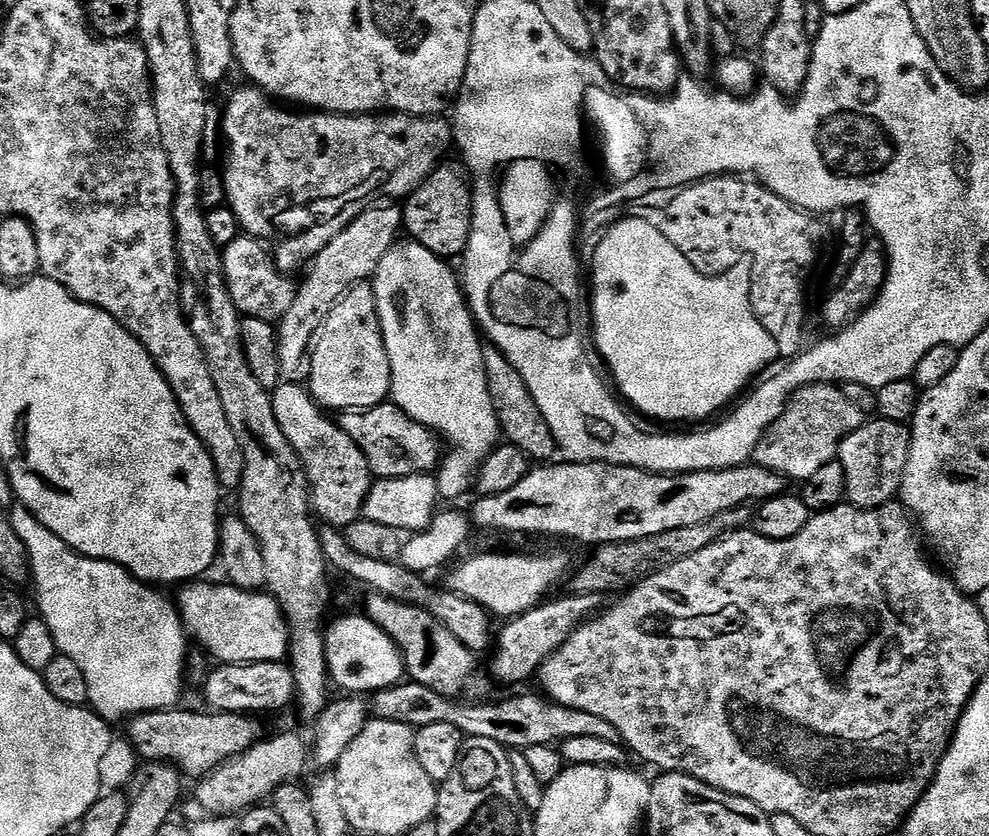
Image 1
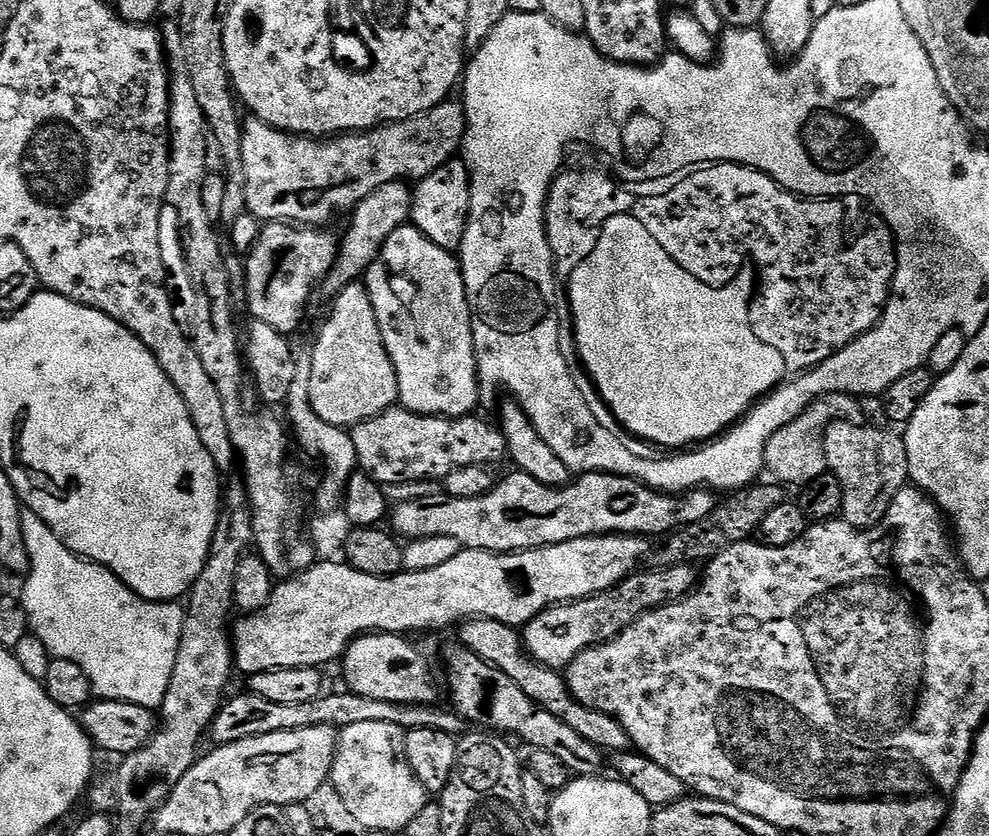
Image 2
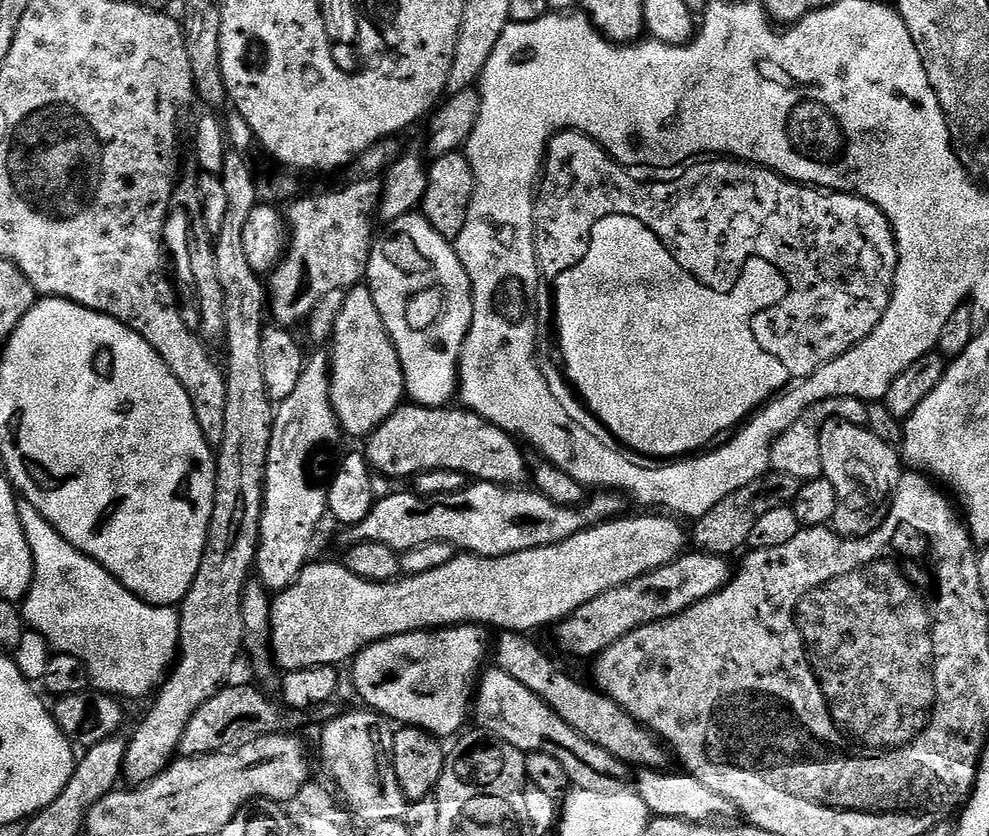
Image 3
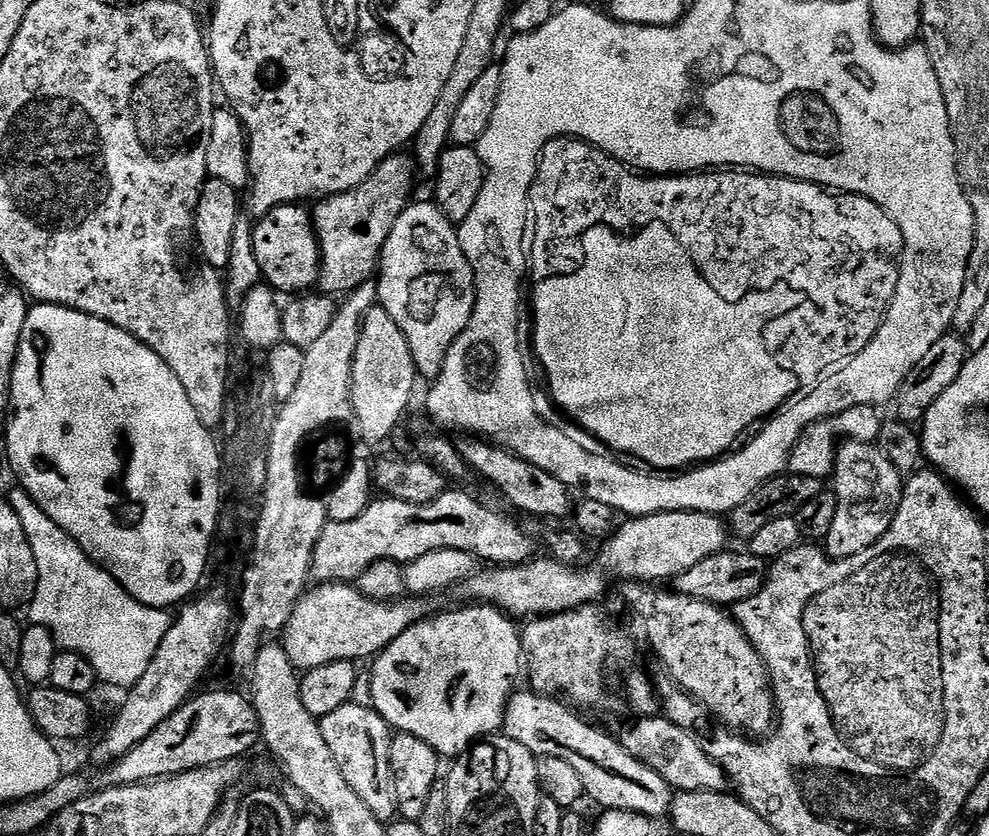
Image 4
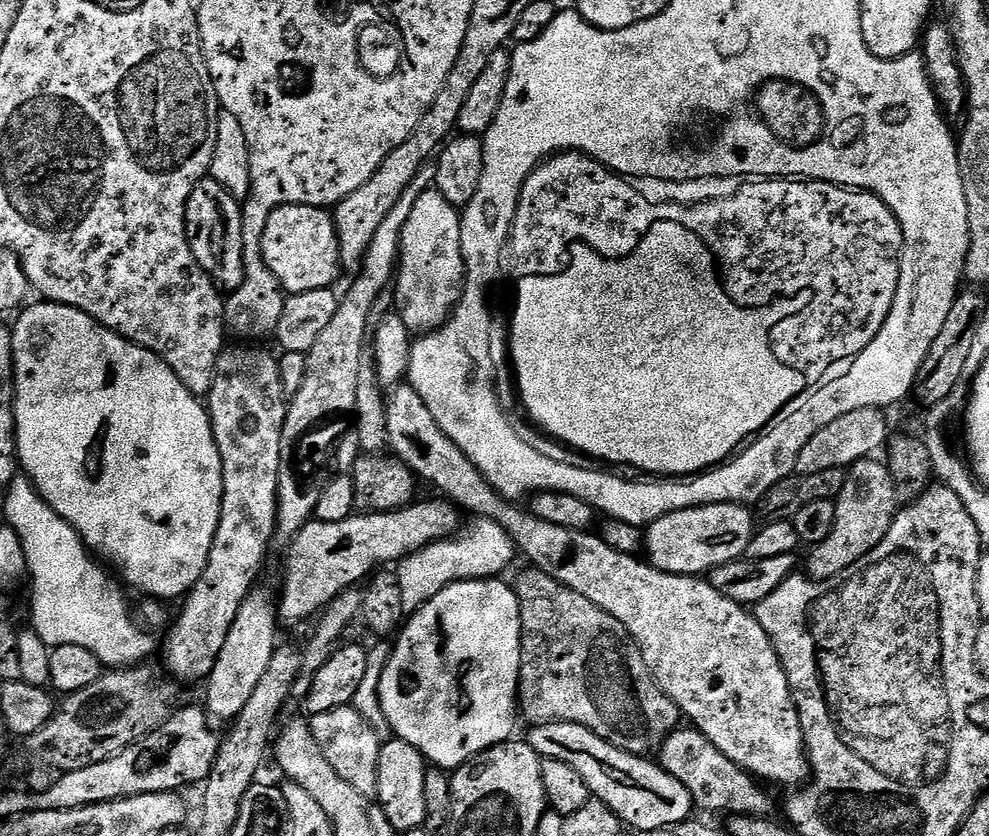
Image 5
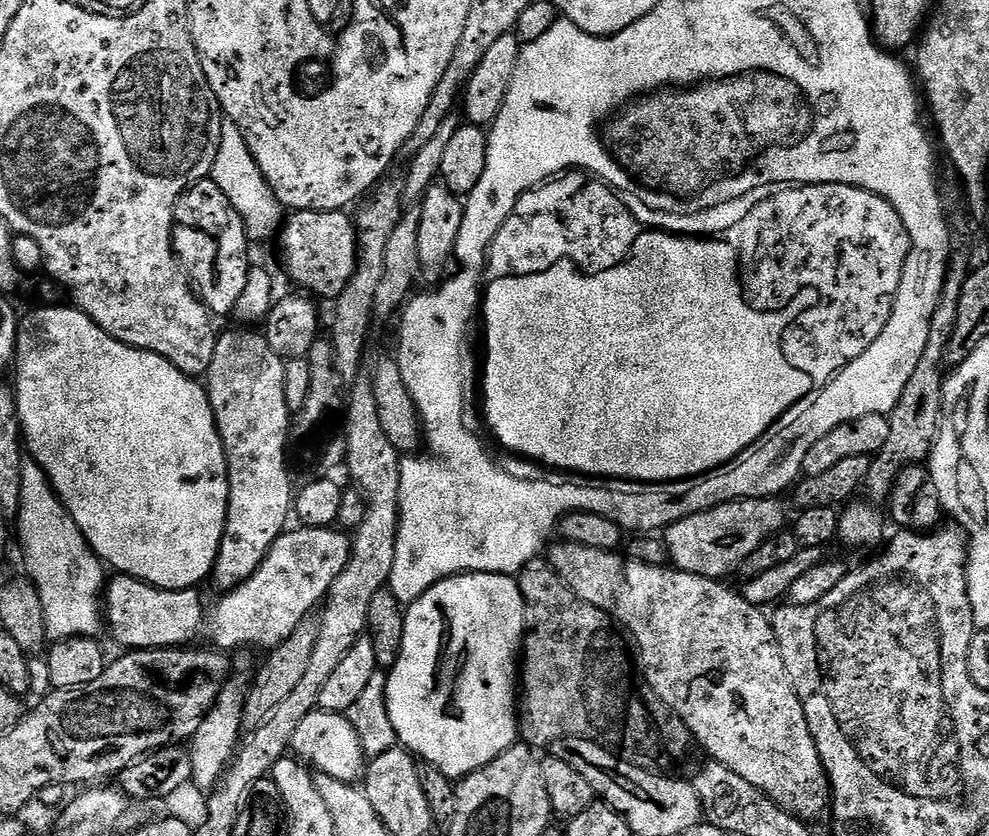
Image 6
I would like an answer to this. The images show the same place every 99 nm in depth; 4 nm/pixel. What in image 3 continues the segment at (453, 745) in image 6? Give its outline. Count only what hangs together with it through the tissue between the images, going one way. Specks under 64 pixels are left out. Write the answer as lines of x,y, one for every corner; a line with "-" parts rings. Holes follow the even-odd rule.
461,624
454,628
427,632
407,632
374,642
356,653
351,661
350,669
352,680
356,683
356,692
368,703
365,705
371,711
380,713
397,725
424,728
437,738
455,737
465,727
464,719
467,716
469,719
474,704
474,689
485,667
484,655
490,652
489,645
488,648
484,645
484,632
483,627

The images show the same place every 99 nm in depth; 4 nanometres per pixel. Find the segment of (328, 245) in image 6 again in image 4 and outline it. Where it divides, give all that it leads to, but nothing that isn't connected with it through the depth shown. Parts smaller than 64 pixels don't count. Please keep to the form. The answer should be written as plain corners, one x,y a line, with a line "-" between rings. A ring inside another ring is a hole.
294,203
280,204
277,208
270,209
255,221
252,238
254,258
258,260
263,283
269,288
280,294
302,294
313,287
320,263
320,243
316,241
312,213
307,207

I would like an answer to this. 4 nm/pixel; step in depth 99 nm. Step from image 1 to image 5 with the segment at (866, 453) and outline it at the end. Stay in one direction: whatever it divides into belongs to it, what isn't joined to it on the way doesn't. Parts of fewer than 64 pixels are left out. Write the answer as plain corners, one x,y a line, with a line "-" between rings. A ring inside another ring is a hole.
876,458
860,460
847,469
844,485
835,499
834,526
828,537
809,551
812,553
808,556
806,572
811,579
829,580
842,574
842,570
866,558
866,554
886,538
898,511
898,501
891,470
887,463
878,461

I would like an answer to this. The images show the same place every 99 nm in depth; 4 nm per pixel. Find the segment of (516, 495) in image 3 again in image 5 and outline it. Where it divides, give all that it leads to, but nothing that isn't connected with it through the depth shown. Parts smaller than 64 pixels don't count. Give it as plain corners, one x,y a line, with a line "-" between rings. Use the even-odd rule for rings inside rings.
436,499
440,500
432,500
429,504
413,502
396,511
353,514
342,522
322,522
315,518
309,520
308,525
286,548
288,557
284,560
284,589
278,592
279,619
311,621
324,611
335,596
355,589
359,580
367,581
381,566
392,566
395,560
397,563
403,561
405,556
417,555
423,548
435,544
437,540
453,539
461,531
461,509
447,499

